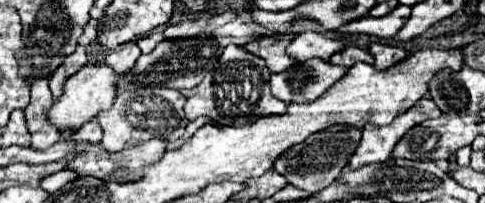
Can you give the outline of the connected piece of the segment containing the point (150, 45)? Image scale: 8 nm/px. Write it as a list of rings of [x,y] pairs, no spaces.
[[[154,30],[148,38],[138,40],[138,46],[140,46],[142,54],[146,54],[146,52],[152,52],[152,50],[162,42],[162,40],[164,40],[164,38],[162,38],[162,30]]]

